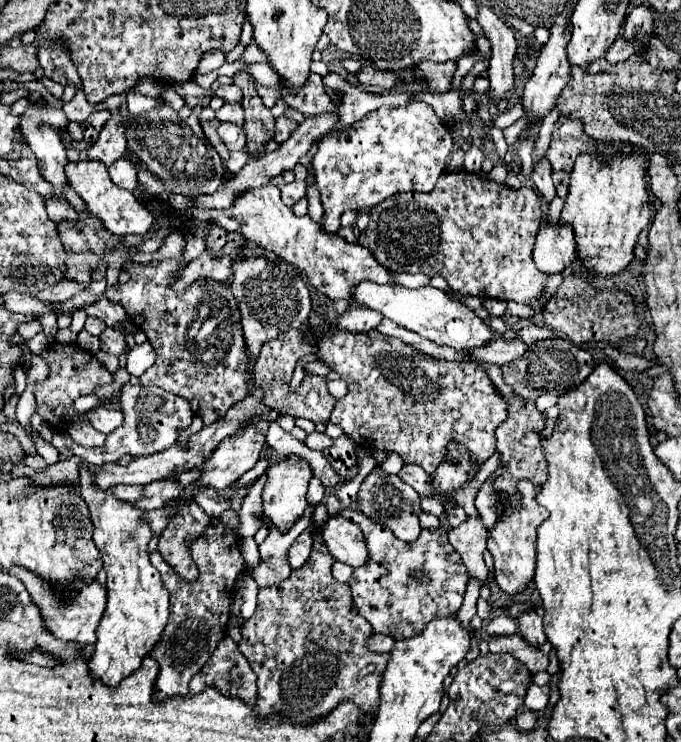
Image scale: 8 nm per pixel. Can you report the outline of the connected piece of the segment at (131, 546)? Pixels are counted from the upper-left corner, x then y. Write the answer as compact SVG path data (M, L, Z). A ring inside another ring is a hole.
M86 469L80 471L80 495L90 509L94 525L92 541L100 549L104 561L102 567L108 575L108 605L98 623L98 641L88 669L96 681L108 687L116 687L124 677L128 677L136 671L136 667L142 665L144 657L148 657L160 641L160 635L168 621L168 591L160 581L160 573L148 559L146 547L152 539L152 533L148 523L140 521L140 515L144 511L108 495L106 491L96 489L94 473Z

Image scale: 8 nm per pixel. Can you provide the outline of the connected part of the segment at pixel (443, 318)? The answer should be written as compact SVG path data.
M362 281L360 285L354 287L354 305L376 309L384 317L392 319L394 323L438 345L448 345L460 351L472 351L472 349L484 347L488 345L488 341L496 337L490 325L478 319L472 309L468 309L464 303L452 301L444 291L438 291L432 285L422 289L408 289L402 285L376 285L372 281Z

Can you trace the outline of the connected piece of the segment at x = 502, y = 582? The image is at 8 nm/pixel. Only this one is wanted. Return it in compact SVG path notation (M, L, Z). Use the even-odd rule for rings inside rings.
M520 481L518 491L522 495L522 509L516 511L508 507L506 515L496 521L494 529L488 531L488 551L494 555L496 583L508 595L518 595L532 583L536 569L536 529L548 519L548 511L536 503L536 487L530 481Z

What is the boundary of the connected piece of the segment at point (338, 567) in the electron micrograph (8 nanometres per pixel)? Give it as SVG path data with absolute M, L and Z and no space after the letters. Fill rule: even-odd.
M336 561L336 563L332 565L332 573L334 573L334 579L348 583L348 579L350 579L350 575L352 575L352 567L350 567L350 565L344 565L344 563L338 563L338 561Z

